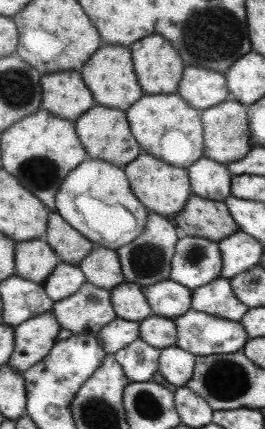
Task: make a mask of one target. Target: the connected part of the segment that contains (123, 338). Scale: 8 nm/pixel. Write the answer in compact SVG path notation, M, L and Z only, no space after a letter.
M116 317L109 324L98 329L93 337L99 341L100 347L107 355L113 355L120 348L138 339L138 324L139 322L129 322Z

